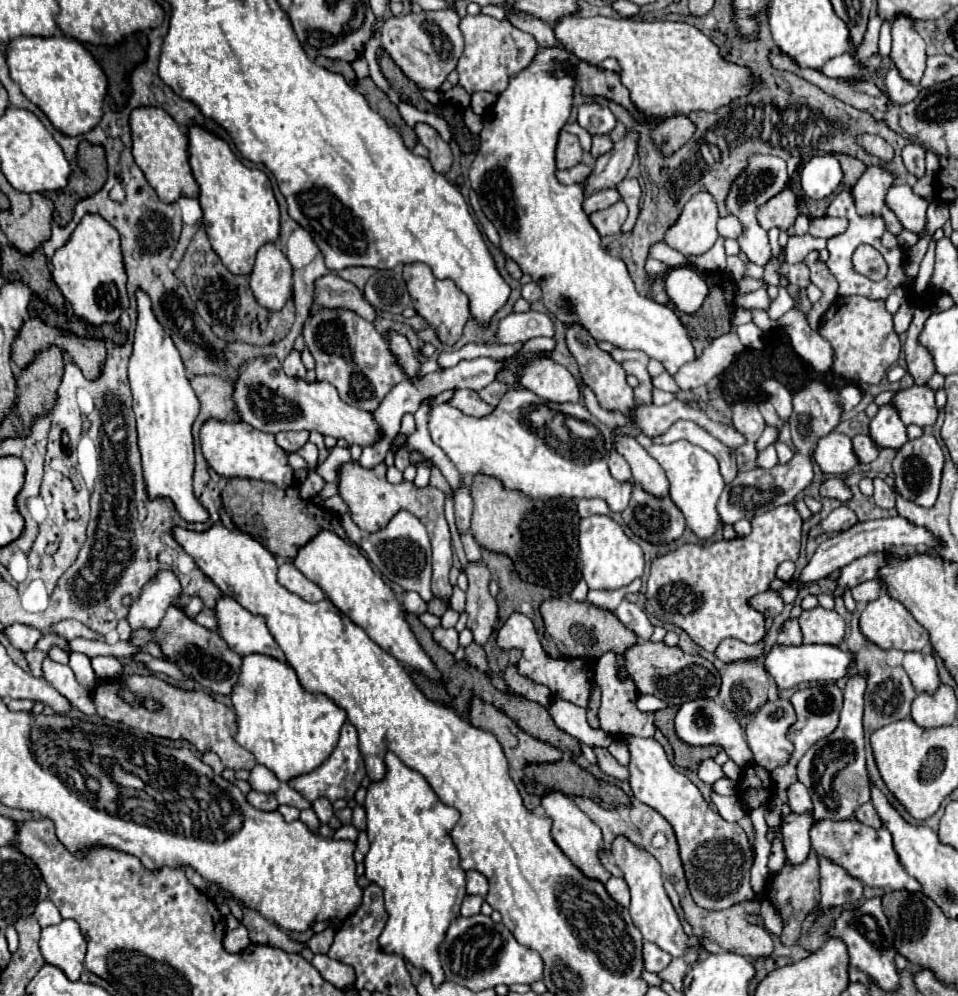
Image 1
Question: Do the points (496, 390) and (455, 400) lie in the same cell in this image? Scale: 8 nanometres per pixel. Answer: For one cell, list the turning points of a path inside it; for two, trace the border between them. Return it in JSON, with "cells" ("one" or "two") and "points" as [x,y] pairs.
{"cells":"two","points":[[478,392],[480,399],[482,399],[484,403],[488,403],[488,405],[493,405],[495,408]]}

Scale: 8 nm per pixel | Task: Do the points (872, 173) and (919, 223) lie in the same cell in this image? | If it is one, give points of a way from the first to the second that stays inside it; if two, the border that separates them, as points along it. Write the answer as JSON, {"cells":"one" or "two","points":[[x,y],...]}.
{"cells":"two","points":[[893,184],[887,190],[883,200],[886,202],[887,208],[895,213],[899,224],[902,224],[903,228]]}

